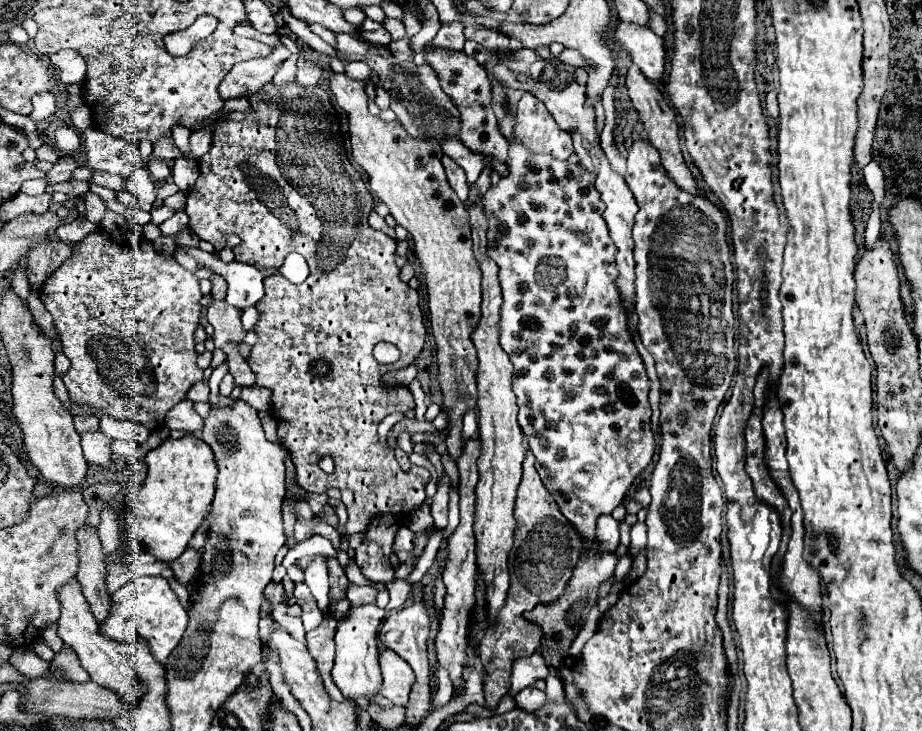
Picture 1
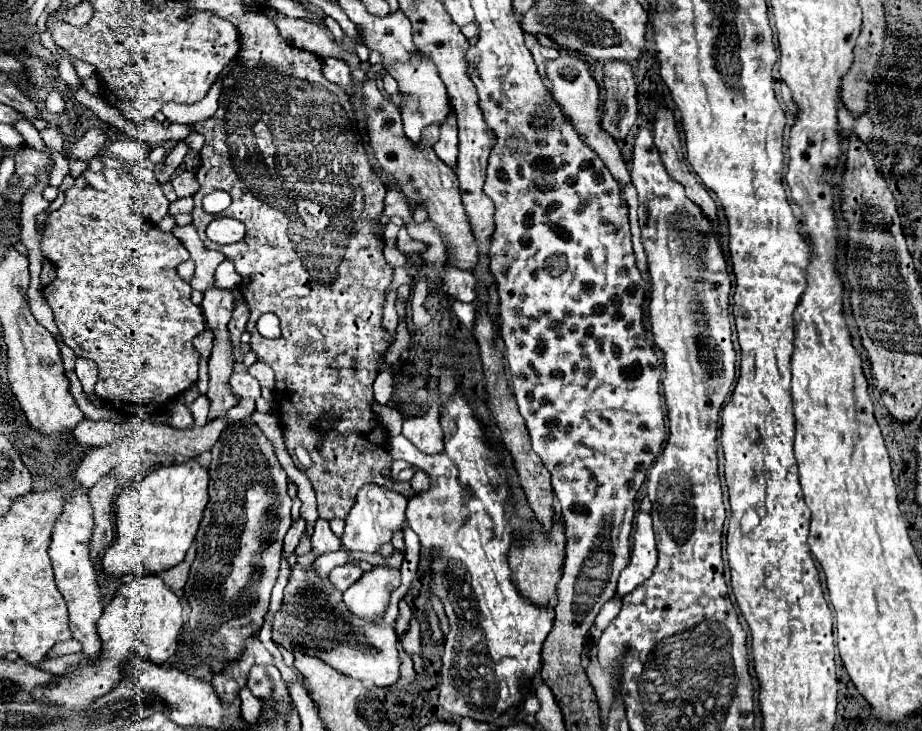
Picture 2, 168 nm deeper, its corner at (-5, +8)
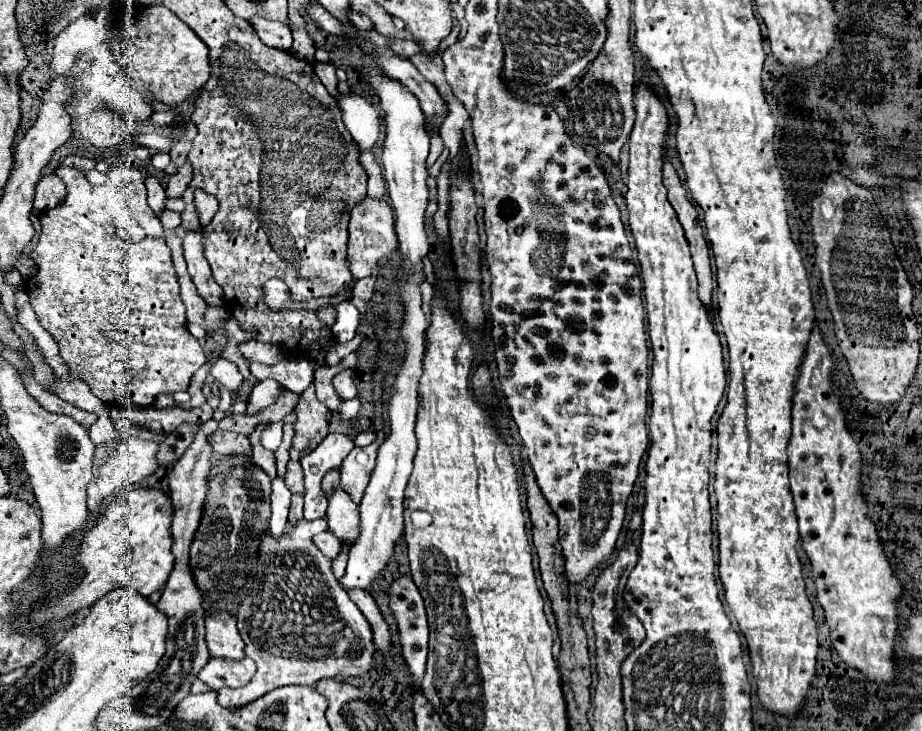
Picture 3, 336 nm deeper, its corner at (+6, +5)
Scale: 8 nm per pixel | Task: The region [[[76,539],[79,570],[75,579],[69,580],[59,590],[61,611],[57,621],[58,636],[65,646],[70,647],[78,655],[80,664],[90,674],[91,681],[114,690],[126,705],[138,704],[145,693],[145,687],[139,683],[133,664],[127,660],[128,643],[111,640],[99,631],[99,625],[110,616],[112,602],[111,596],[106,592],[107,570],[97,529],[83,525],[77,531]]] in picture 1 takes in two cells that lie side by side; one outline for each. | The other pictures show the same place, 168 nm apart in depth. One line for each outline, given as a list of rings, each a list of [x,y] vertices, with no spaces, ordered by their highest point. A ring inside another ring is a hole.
[[[83,525],[77,531],[76,539],[79,570],[75,580],[79,582],[82,594],[90,606],[90,612],[94,615],[98,625],[101,625],[110,616],[112,602],[111,596],[106,592],[107,570],[97,529]]]
[[[75,579],[69,580],[61,590],[59,590],[61,603],[60,617],[58,618],[58,636],[64,645],[70,647],[78,655],[80,664],[91,676],[91,681],[100,684],[110,690],[114,690],[120,695],[126,705],[138,704],[145,693],[145,687],[138,681],[135,675],[133,664],[127,660],[127,644],[117,642],[103,636],[99,631],[99,625],[90,612],[79,582]]]

